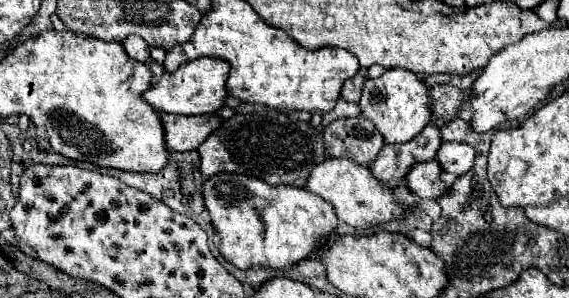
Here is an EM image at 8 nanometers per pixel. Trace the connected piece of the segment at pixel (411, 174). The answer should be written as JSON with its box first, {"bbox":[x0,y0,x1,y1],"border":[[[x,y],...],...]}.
{"bbox":[405,160,447,198],"border":[[[437,160],[431,162],[415,162],[405,174],[405,182],[409,190],[419,198],[439,198],[447,192],[447,186],[439,180],[441,168]]]}

